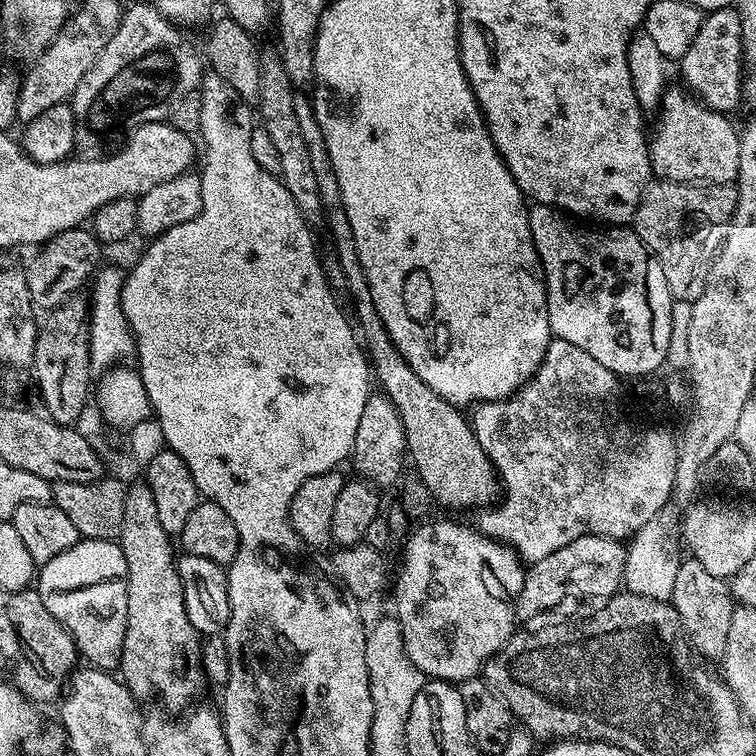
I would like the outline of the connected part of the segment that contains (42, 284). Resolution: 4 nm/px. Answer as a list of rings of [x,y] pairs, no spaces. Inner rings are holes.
[[[84,226],[71,228],[53,236],[23,269],[33,305],[37,309],[51,310],[64,301],[73,299],[79,293],[76,291],[84,283],[85,287],[101,267],[100,251],[102,251],[100,239]]]

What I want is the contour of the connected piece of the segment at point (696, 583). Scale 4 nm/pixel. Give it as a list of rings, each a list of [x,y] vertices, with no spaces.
[[[691,558],[681,559],[678,578],[674,578],[674,590],[670,597],[678,618],[682,618],[687,639],[697,653],[699,651],[709,661],[719,661],[726,650],[726,638],[730,638],[730,618],[734,601],[729,581],[722,576],[710,574],[702,562]]]

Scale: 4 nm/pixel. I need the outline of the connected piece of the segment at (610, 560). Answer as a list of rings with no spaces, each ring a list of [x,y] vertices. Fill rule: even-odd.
[[[605,536],[574,538],[574,542],[562,546],[562,550],[554,550],[554,554],[546,554],[546,558],[542,558],[525,571],[522,590],[516,599],[517,617],[524,621],[530,619],[531,616],[538,615],[539,612],[546,611],[547,608],[556,608],[571,592],[576,596],[601,596],[601,598],[617,595],[624,583],[624,567],[627,557],[628,549],[621,541],[611,540]]]

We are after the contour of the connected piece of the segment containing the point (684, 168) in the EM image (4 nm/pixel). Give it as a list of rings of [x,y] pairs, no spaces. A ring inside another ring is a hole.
[[[672,86],[664,93],[656,118],[656,129],[653,132],[651,129],[648,146],[653,177],[679,184],[732,184],[735,181],[740,133],[725,113],[707,108],[683,87]]]

